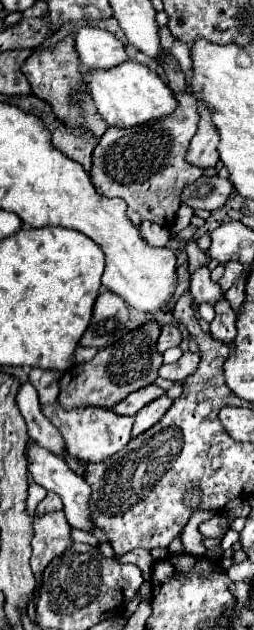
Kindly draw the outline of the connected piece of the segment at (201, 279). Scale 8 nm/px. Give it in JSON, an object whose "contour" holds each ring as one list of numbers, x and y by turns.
{"contour":[[201,266,201,268,197,268,197,272,191,274,189,290,191,290,193,298,197,300,197,304,201,304,201,302,217,304,217,300,223,296,223,292,219,290,219,284,211,282,207,266]]}

